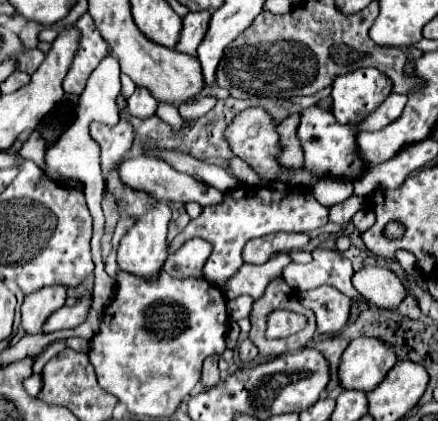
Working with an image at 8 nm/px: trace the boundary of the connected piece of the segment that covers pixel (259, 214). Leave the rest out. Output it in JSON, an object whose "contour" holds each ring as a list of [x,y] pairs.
{"contour":[[[238,186],[230,192],[224,192],[224,200],[216,206],[208,206],[202,214],[192,220],[180,236],[172,240],[172,252],[180,242],[188,238],[204,238],[212,242],[214,250],[208,262],[204,264],[204,276],[214,286],[222,288],[232,274],[238,272],[242,262],[242,248],[248,240],[260,238],[272,232],[312,232],[322,228],[328,222],[328,206],[322,206],[308,186],[290,186],[284,192],[278,192],[270,186]]]}

